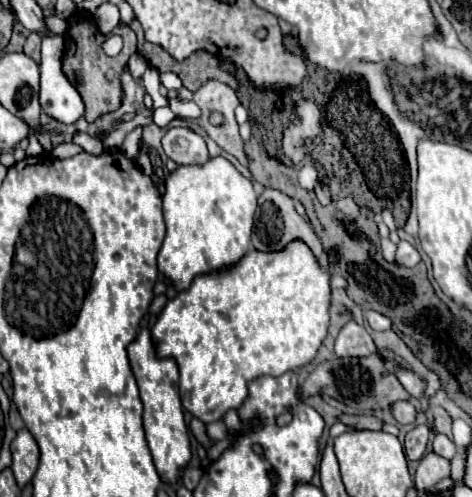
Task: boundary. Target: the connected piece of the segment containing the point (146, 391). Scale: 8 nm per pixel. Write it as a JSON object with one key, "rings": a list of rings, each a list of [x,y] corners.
{"rings":[[[142,329],[136,339],[128,345],[128,359],[132,373],[138,383],[140,399],[144,405],[142,421],[146,431],[146,441],[154,457],[154,465],[164,481],[176,481],[180,469],[190,461],[190,437],[184,423],[184,411],[178,395],[178,367],[172,357],[158,357],[156,343],[148,329]]]}

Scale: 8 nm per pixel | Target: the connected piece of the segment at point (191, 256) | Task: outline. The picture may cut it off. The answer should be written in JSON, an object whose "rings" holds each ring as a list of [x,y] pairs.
{"rings":[[[210,157],[204,165],[178,165],[164,185],[166,237],[158,251],[158,269],[178,291],[188,289],[200,273],[230,267],[250,249],[256,213],[256,191],[226,157]]]}

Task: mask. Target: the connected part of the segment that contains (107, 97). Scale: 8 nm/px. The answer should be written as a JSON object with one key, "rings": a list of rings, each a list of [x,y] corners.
{"rings":[[[76,11],[74,15],[70,15],[68,19],[68,31],[64,35],[66,41],[66,49],[64,49],[64,59],[62,59],[62,71],[68,77],[68,81],[76,87],[76,91],[80,93],[84,107],[86,107],[86,121],[92,123],[96,117],[114,111],[120,107],[120,99],[122,99],[122,87],[120,87],[120,73],[124,71],[130,55],[136,53],[136,33],[128,27],[118,23],[114,33],[122,35],[124,39],[124,47],[120,51],[120,55],[116,57],[108,57],[102,51],[102,41],[106,39],[106,35],[100,33],[94,17],[90,13],[84,11]]]}

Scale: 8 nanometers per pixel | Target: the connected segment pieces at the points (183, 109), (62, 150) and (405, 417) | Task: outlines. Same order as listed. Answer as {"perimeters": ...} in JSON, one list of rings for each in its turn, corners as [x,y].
{"perimeters":[[[[181,97],[168,98],[169,107],[176,116],[189,119],[197,119],[201,115],[199,107],[194,103]]],[[[60,143],[60,145],[52,147],[50,155],[56,157],[56,159],[68,159],[68,157],[72,157],[72,155],[76,155],[76,153],[80,153],[80,151],[82,151],[82,147],[74,145],[74,143]]],[[[400,401],[400,403],[396,403],[396,407],[392,409],[392,413],[394,413],[396,421],[402,423],[402,425],[414,423],[414,419],[416,419],[416,409],[414,409],[414,405],[408,403],[408,401]]]]}

